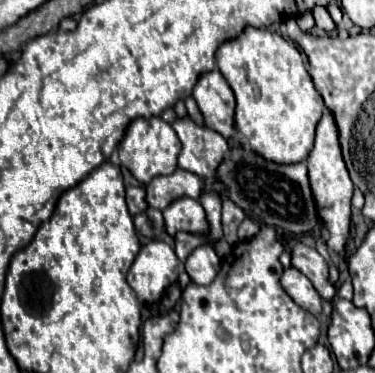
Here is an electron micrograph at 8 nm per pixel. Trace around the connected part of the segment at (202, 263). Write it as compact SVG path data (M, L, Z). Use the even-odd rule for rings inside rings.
M209 244L197 246L189 254L189 258L185 262L187 274L197 284L209 284L209 282L213 282L213 278L219 272L219 266L221 266L221 258L215 254L215 250Z

